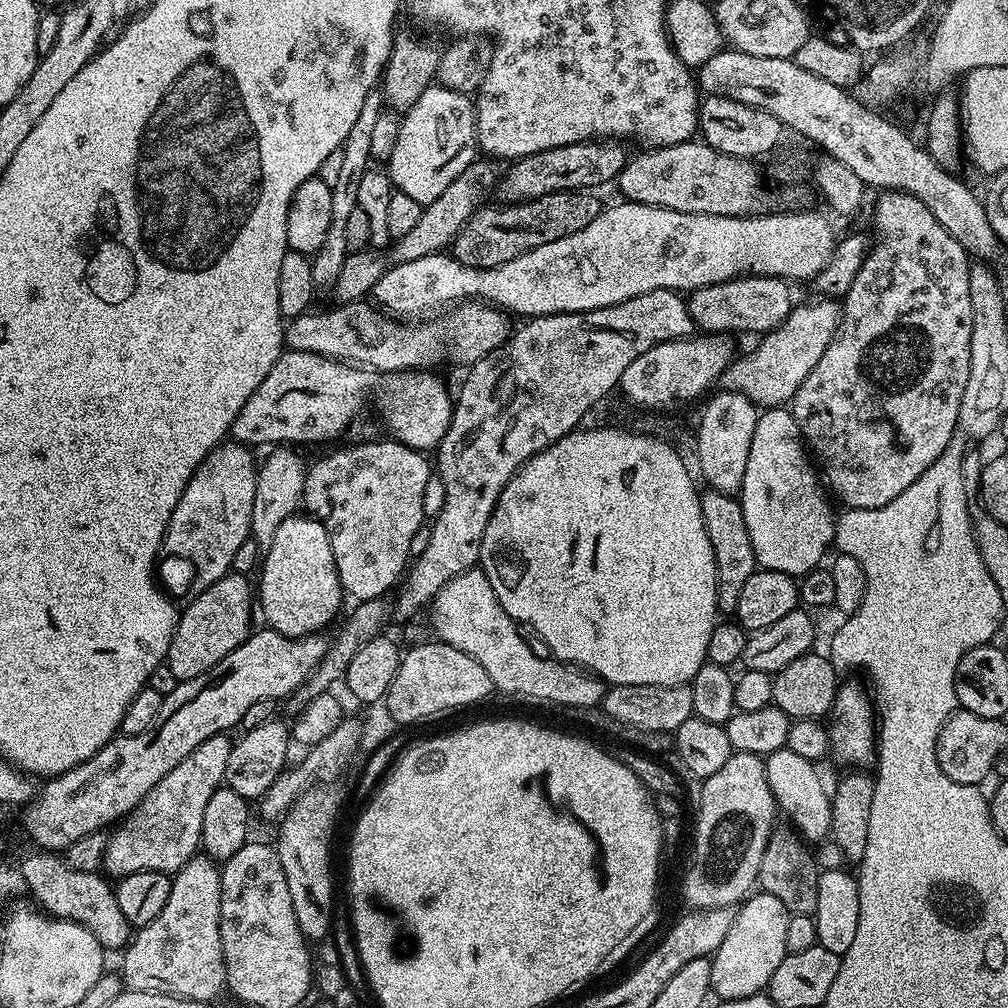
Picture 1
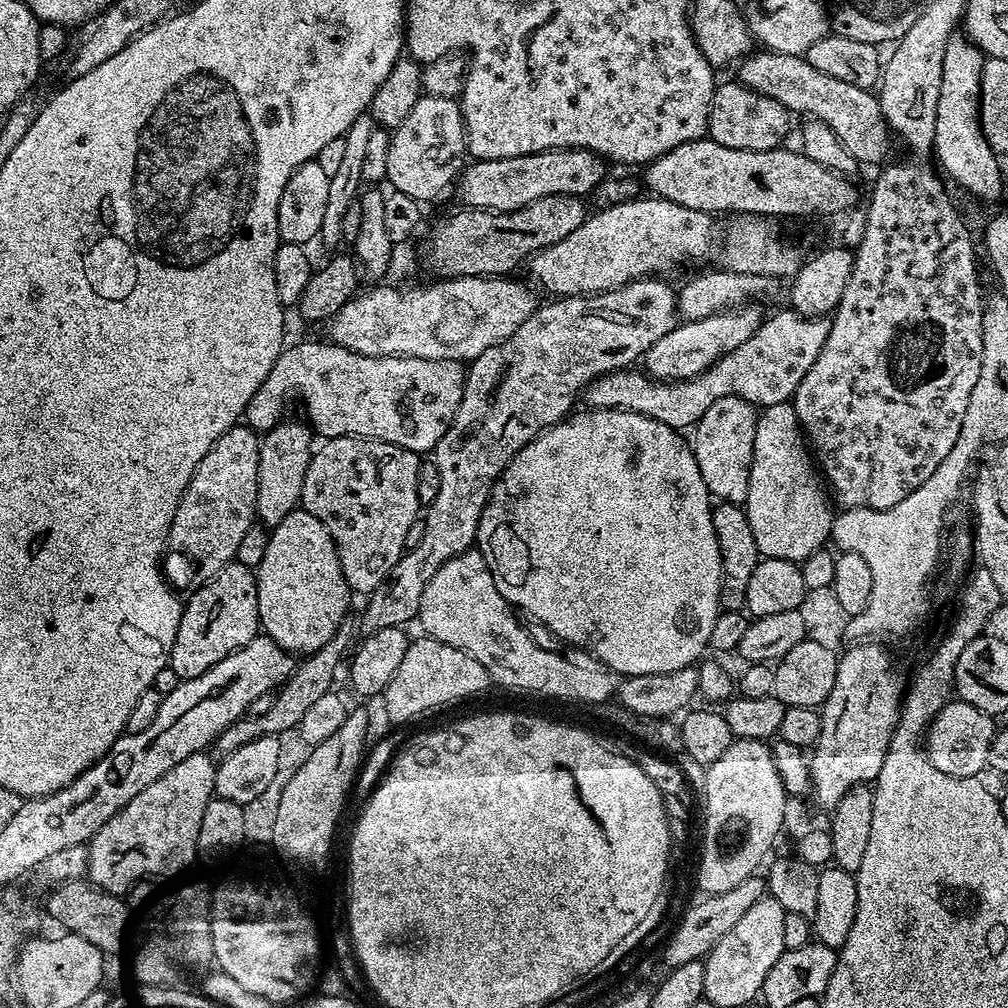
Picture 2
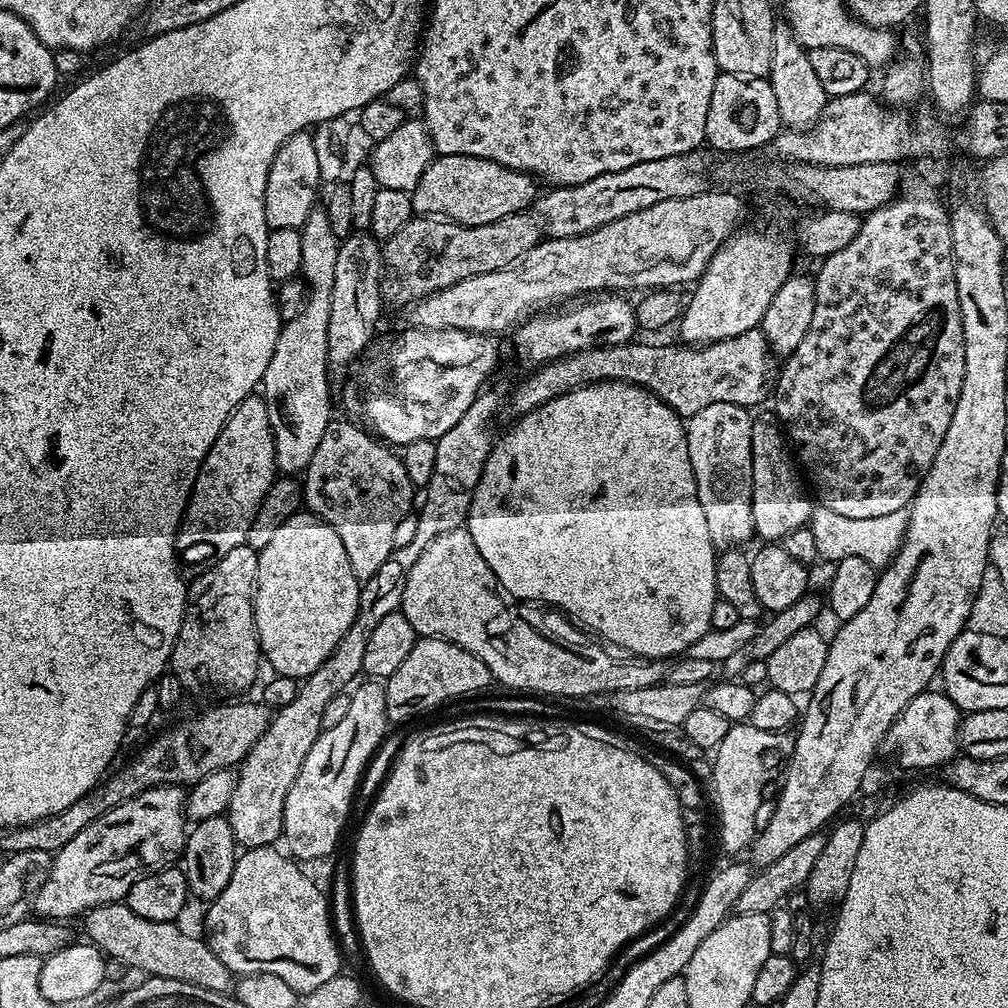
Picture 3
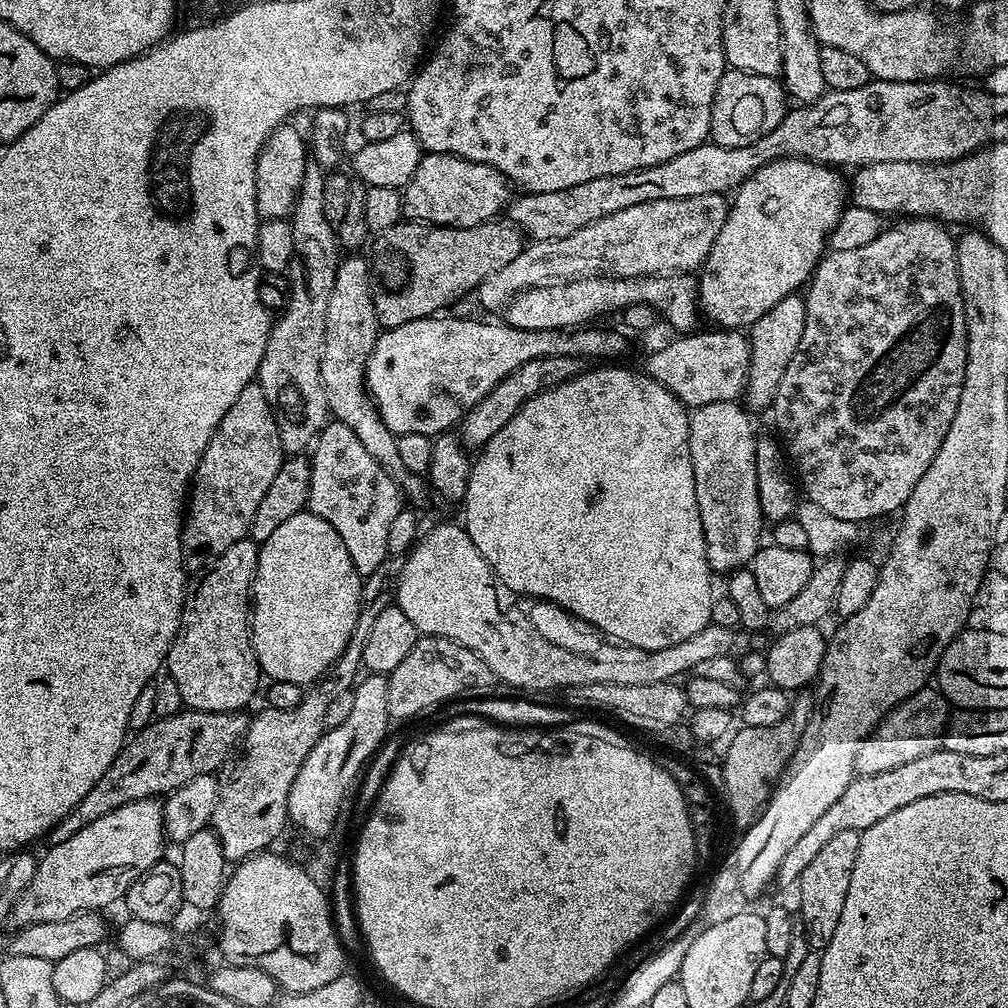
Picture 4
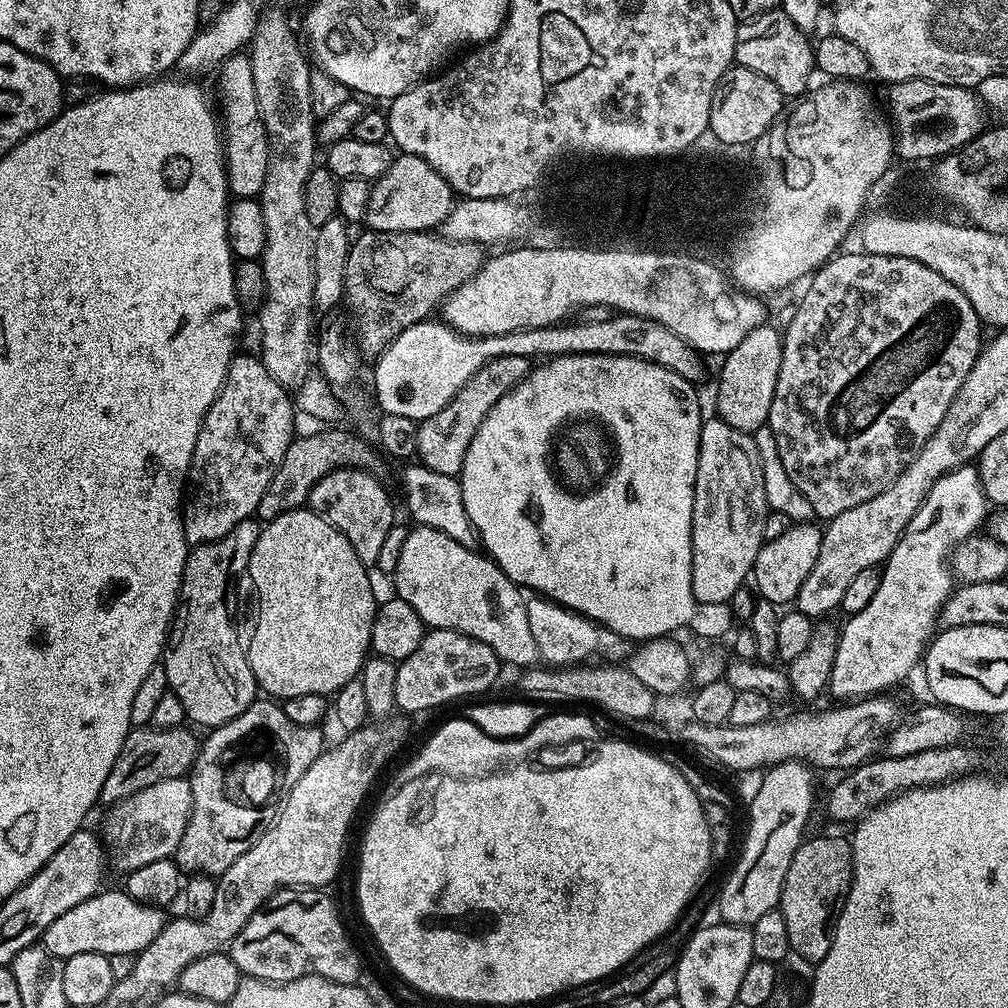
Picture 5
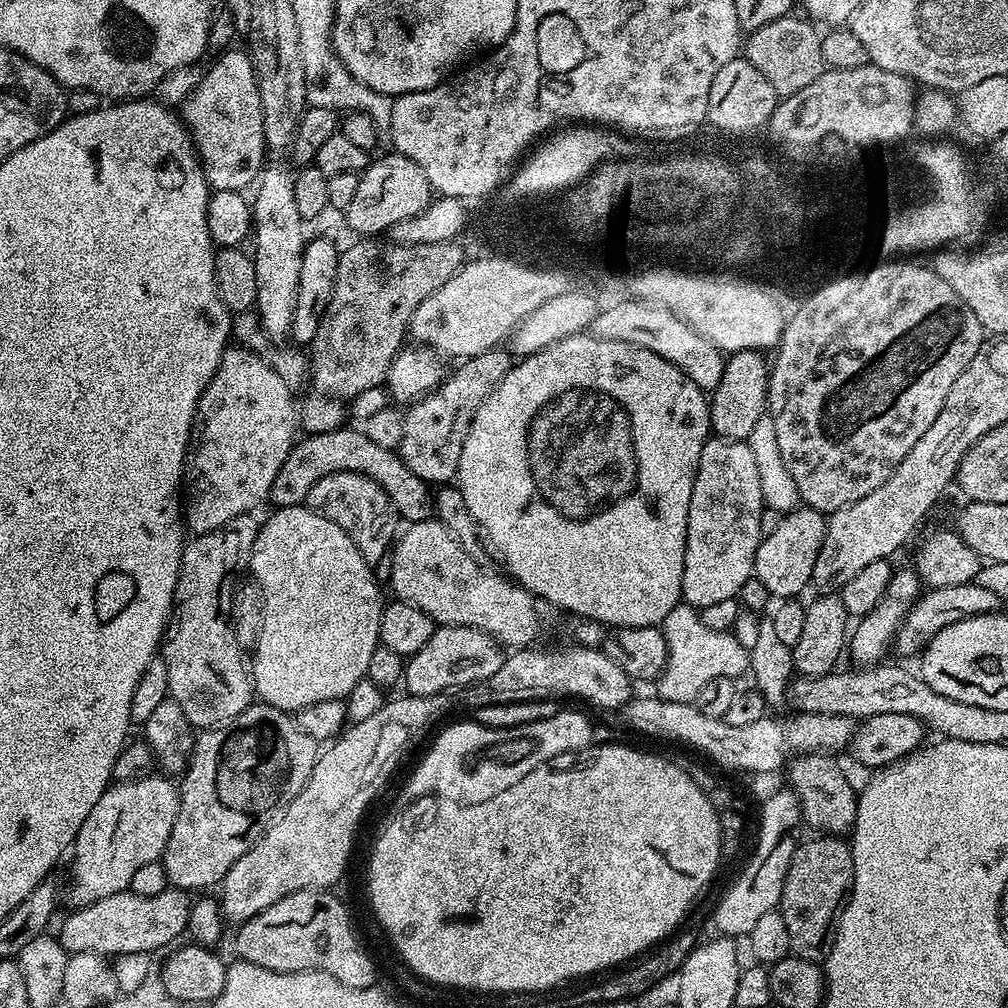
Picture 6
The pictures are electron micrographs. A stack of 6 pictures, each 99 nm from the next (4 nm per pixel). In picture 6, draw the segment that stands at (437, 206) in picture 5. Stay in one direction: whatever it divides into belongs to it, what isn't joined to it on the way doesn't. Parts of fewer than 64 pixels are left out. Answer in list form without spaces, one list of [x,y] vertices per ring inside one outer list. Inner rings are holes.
[[[391,154],[381,160],[373,159],[363,172],[359,173],[358,188],[354,190],[354,198],[342,209],[342,216],[348,228],[360,238],[376,238],[387,233],[398,222],[406,218],[414,218],[423,212],[434,199],[434,193],[428,180],[418,170],[414,162],[404,156]]]

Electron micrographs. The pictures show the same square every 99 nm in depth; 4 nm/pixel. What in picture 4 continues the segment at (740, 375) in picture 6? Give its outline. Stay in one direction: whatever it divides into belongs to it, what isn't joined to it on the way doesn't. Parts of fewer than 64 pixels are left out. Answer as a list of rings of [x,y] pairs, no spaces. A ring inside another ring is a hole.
[[[793,294],[782,298],[770,311],[762,314],[750,325],[748,340],[748,367],[743,383],[742,400],[752,408],[767,409],[776,397],[778,386],[782,382],[782,374],[786,374],[786,366],[790,366],[790,358],[798,350],[798,342],[804,329],[804,296]]]

